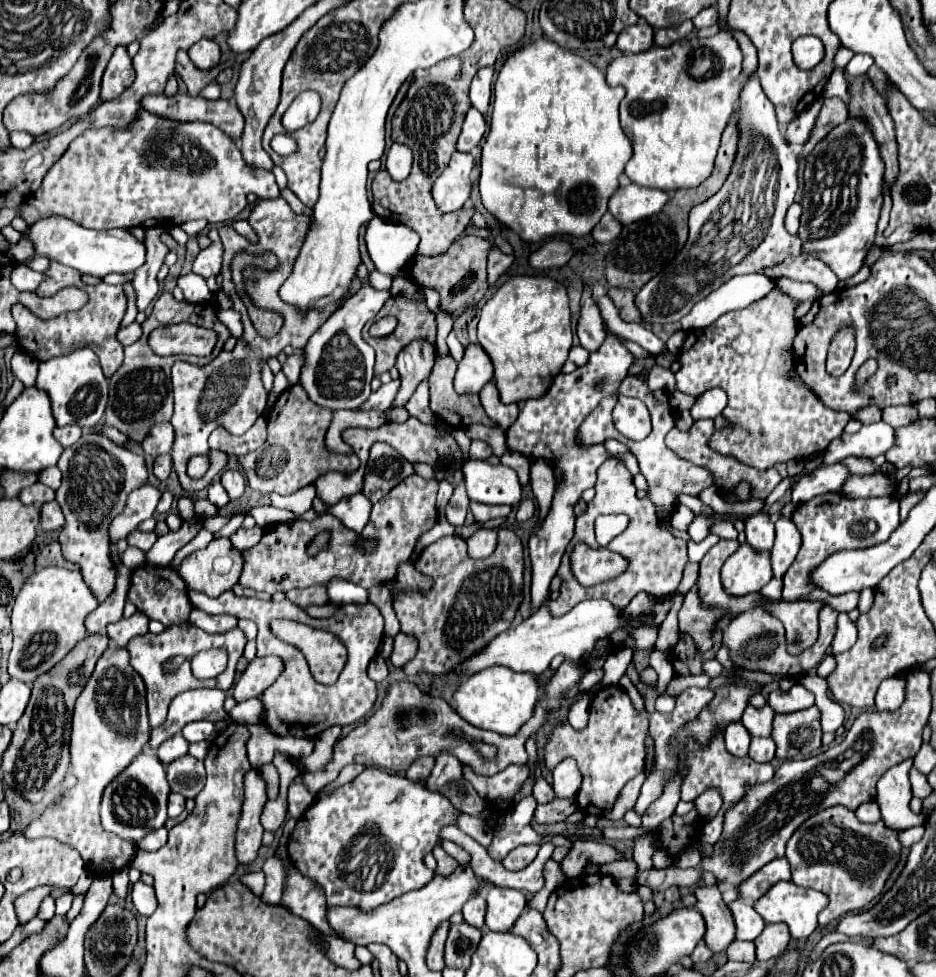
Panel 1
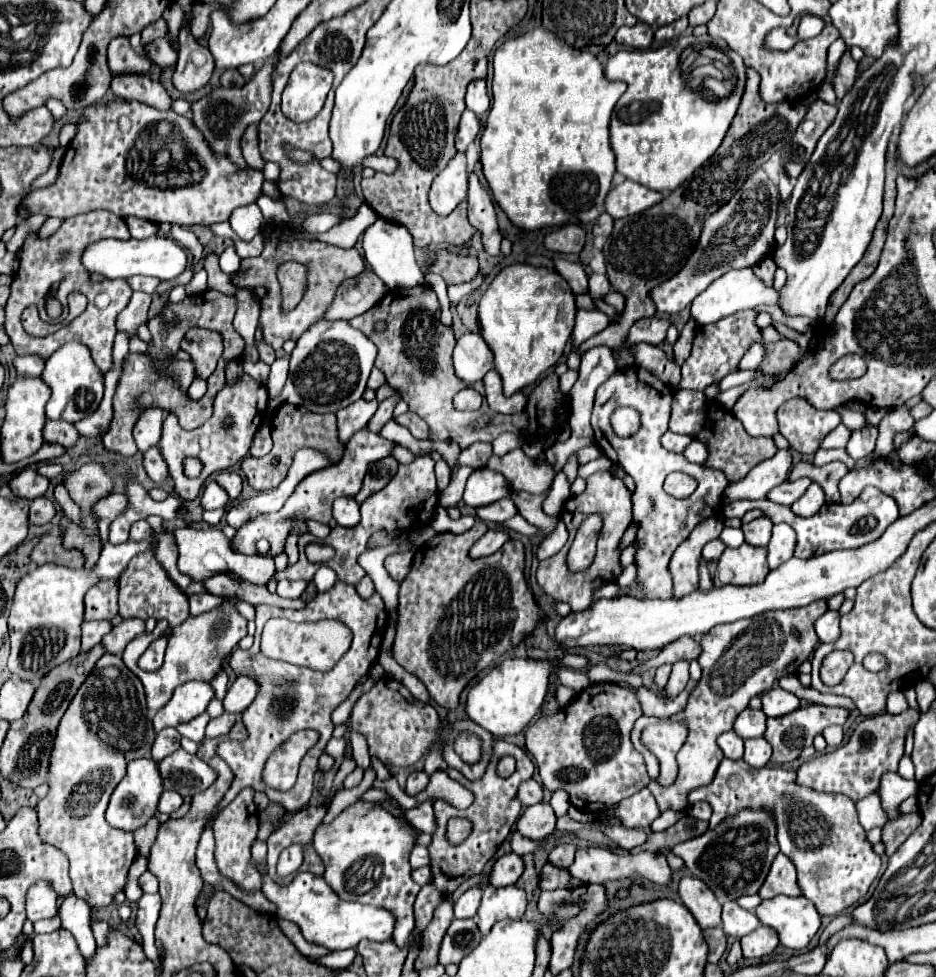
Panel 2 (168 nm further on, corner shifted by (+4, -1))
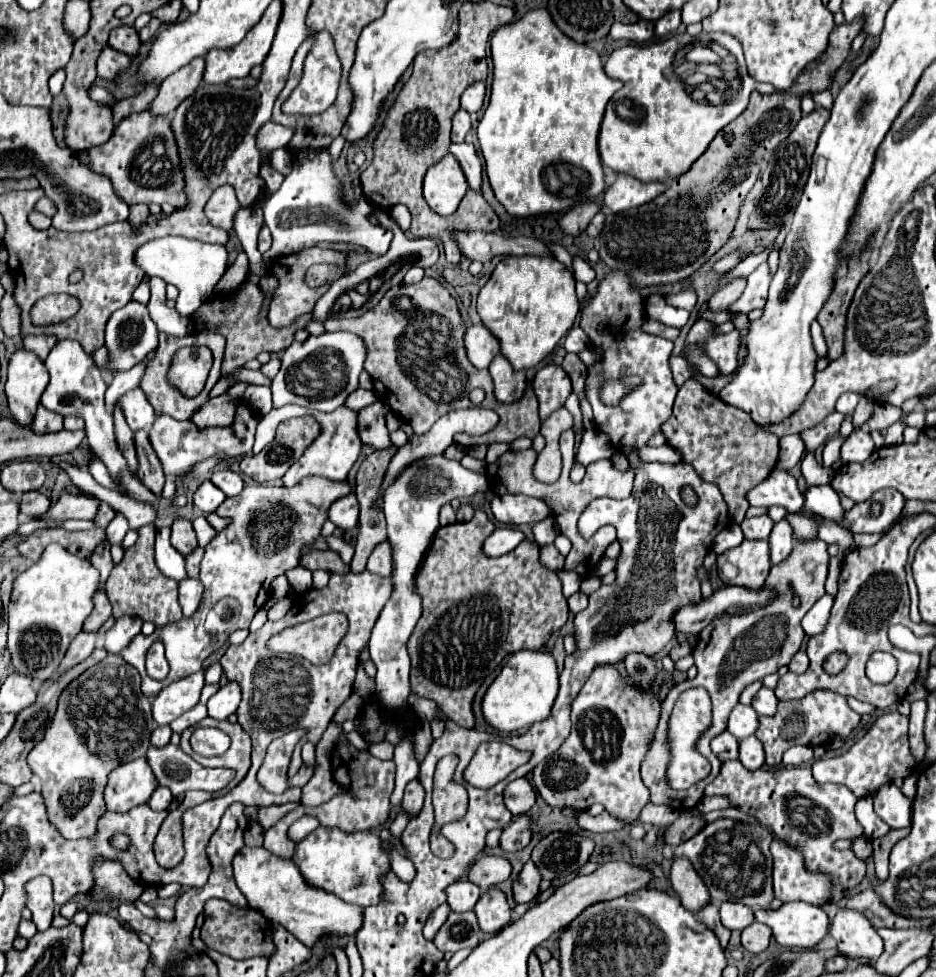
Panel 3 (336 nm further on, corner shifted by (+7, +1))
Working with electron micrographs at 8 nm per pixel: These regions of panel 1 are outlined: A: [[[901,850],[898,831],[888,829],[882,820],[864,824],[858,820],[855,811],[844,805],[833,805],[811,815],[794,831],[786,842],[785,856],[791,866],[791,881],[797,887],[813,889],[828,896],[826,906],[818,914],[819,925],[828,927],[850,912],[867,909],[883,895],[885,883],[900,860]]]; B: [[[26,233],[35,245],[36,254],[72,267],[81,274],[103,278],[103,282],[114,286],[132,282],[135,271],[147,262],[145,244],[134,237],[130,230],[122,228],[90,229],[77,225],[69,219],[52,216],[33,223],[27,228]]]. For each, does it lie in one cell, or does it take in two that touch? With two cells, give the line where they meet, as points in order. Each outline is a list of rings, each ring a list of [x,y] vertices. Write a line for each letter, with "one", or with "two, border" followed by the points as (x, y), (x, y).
A: one
B: two, border (134, 272), (109, 273), (103, 278)

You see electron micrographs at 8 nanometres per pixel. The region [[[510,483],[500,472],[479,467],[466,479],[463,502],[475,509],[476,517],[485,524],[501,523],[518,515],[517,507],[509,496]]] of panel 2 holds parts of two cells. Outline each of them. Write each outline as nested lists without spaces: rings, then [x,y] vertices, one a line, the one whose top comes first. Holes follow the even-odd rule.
[[[479,467],[466,479],[463,502],[472,508],[486,507],[512,495],[510,483],[500,472]]]
[[[510,497],[477,509],[475,510],[476,517],[478,516],[485,524],[490,522],[501,523],[518,515],[517,507]]]

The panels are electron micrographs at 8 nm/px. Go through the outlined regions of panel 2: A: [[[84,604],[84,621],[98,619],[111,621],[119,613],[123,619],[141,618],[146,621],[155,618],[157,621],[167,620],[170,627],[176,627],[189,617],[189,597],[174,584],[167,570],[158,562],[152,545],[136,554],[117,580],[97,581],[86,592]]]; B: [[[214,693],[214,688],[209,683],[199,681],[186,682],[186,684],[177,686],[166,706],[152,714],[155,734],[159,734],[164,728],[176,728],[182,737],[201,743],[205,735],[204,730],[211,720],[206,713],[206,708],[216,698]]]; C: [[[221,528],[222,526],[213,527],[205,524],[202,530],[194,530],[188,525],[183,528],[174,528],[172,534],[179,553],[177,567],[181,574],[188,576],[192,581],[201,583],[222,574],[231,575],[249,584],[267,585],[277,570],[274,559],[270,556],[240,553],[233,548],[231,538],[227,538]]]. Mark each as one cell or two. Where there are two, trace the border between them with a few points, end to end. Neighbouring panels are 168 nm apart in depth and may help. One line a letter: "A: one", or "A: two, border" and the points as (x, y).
A: two, border (117, 580), (118, 596), (119, 612)
B: two, border (205, 713), (200, 713), (188, 721), (180, 722), (175, 727)
C: one

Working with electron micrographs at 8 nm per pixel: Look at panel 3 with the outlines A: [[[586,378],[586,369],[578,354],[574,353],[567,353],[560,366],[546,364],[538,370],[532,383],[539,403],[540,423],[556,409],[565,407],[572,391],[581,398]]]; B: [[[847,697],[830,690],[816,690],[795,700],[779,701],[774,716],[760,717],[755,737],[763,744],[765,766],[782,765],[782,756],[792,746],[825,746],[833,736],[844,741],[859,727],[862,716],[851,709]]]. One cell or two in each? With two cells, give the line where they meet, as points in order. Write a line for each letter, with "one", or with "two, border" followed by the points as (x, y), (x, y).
A: two, border (560, 365), (571, 381), (572, 390)
B: one

